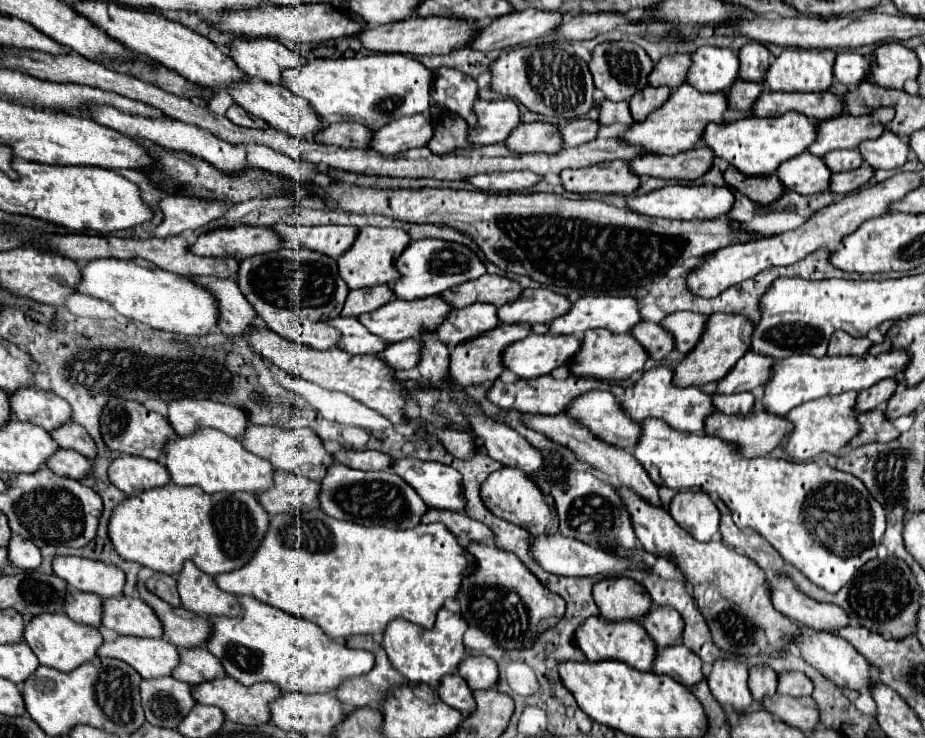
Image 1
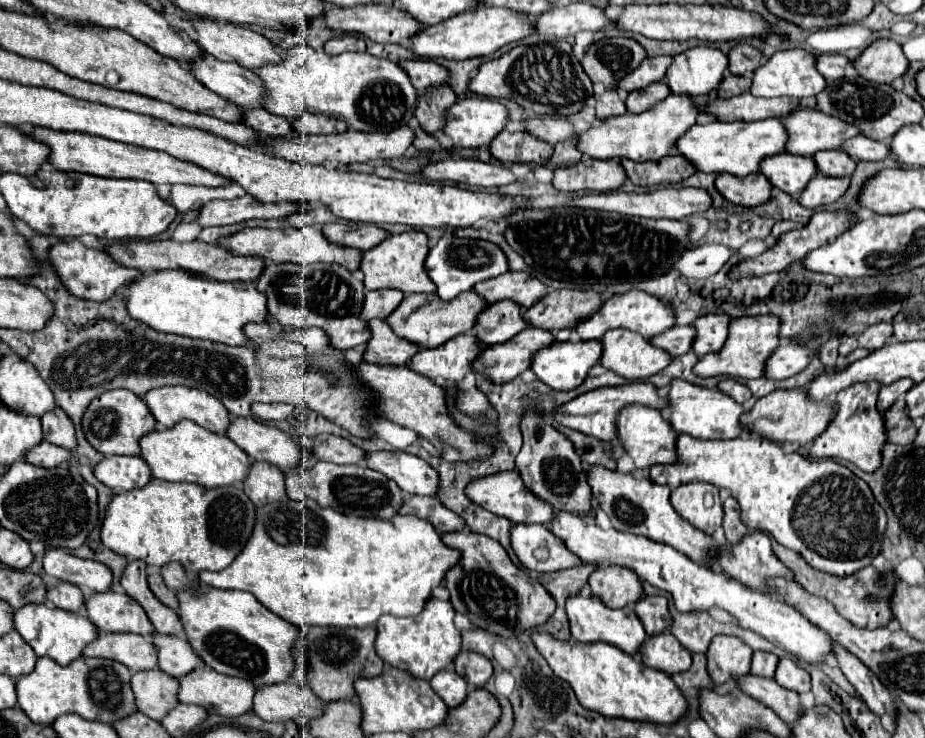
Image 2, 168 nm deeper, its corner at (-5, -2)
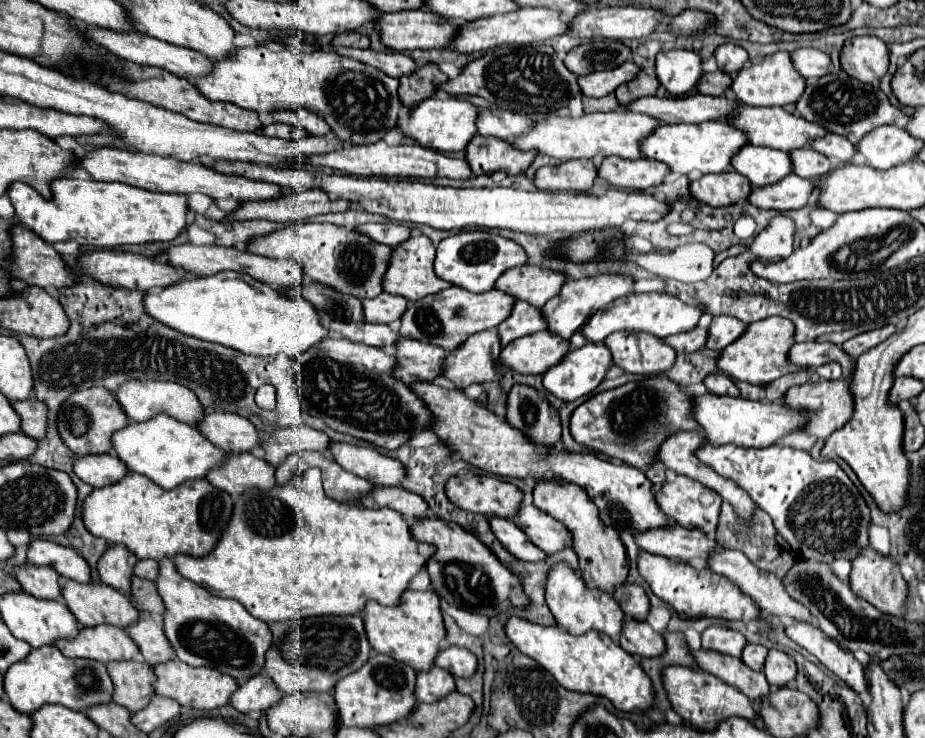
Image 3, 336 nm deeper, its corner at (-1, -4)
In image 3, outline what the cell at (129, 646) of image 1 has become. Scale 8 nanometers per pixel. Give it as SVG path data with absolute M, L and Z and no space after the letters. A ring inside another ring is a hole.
M117 626L85 628L77 638L59 640L55 646L69 658L91 658L103 664L133 660L139 654L131 636Z

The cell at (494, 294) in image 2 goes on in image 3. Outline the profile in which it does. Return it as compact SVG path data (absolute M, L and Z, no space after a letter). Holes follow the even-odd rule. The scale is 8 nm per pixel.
M519 266L503 272L495 282L495 290L507 292L515 300L525 300L535 308L541 308L549 298L553 298L565 282L559 272L545 270L541 266Z

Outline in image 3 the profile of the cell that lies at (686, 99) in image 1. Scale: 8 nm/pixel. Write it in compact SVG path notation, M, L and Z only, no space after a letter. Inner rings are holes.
M615 110L615 112L595 112L595 114L583 114L579 118L561 118L561 116L549 116L543 122L537 122L537 126L525 134L515 138L511 144L521 150L537 150L541 154L549 154L553 158L559 158L561 162L573 160L573 158L587 158L593 162L601 162L607 156L623 156L637 160L641 158L641 142L659 128L661 122L647 114L637 114L629 110Z

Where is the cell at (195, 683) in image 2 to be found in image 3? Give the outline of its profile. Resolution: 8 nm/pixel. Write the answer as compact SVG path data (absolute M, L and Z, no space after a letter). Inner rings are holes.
M177 658L169 660L167 664L159 664L153 670L157 674L155 692L159 696L173 698L181 706L189 706L189 708L197 708L197 710L215 710L215 708L227 706L231 700L231 694L235 692L235 688L239 688L237 680L233 680L231 676L227 676L223 672L217 672L215 668L193 668L189 664L183 664Z

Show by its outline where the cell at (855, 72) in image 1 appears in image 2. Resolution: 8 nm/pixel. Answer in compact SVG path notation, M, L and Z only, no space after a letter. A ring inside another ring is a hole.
M817 54L815 68L823 78L843 78L845 64L849 60L843 54Z

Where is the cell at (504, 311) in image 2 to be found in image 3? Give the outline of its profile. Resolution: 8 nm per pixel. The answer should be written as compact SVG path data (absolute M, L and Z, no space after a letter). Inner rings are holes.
M515 302L511 316L507 320L503 320L503 324L499 324L499 338L501 338L501 346L507 346L511 340L527 336L527 334L535 334L539 330L545 330L547 324L541 316L541 312L537 308L533 308L527 302Z

